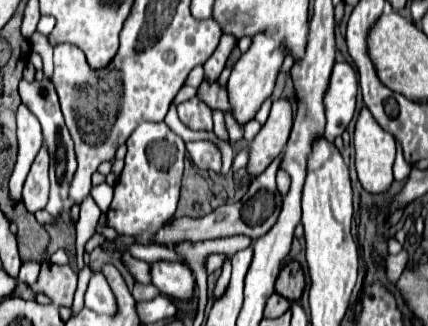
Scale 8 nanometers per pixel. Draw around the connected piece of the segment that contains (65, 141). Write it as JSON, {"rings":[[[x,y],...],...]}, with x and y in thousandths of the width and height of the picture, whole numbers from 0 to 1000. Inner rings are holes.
{"rings":[[[98,245],[98,252],[47,252],[47,294],[51,313],[70,325],[70,337],[79,344],[79,356],[93,368],[98,380],[98,405],[103,405],[103,442],[117,460],[117,613],[107,644],[126,663],[140,669],[145,650],[154,644],[154,620],[164,613],[164,564],[178,528],[178,466],[173,466],[173,436],[168,417],[150,380],[150,356],[140,344],[140,319],[136,319],[136,294],[131,276],[121,264],[117,245]]]}

